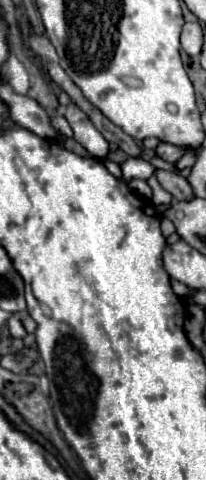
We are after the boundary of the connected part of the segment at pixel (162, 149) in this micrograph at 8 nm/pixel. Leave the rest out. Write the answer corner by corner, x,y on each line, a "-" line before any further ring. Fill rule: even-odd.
158,144
156,146
156,154
160,156
160,158
164,158
166,162
176,162
182,154
186,154
186,150
184,148
178,148
178,146
172,146
172,144

